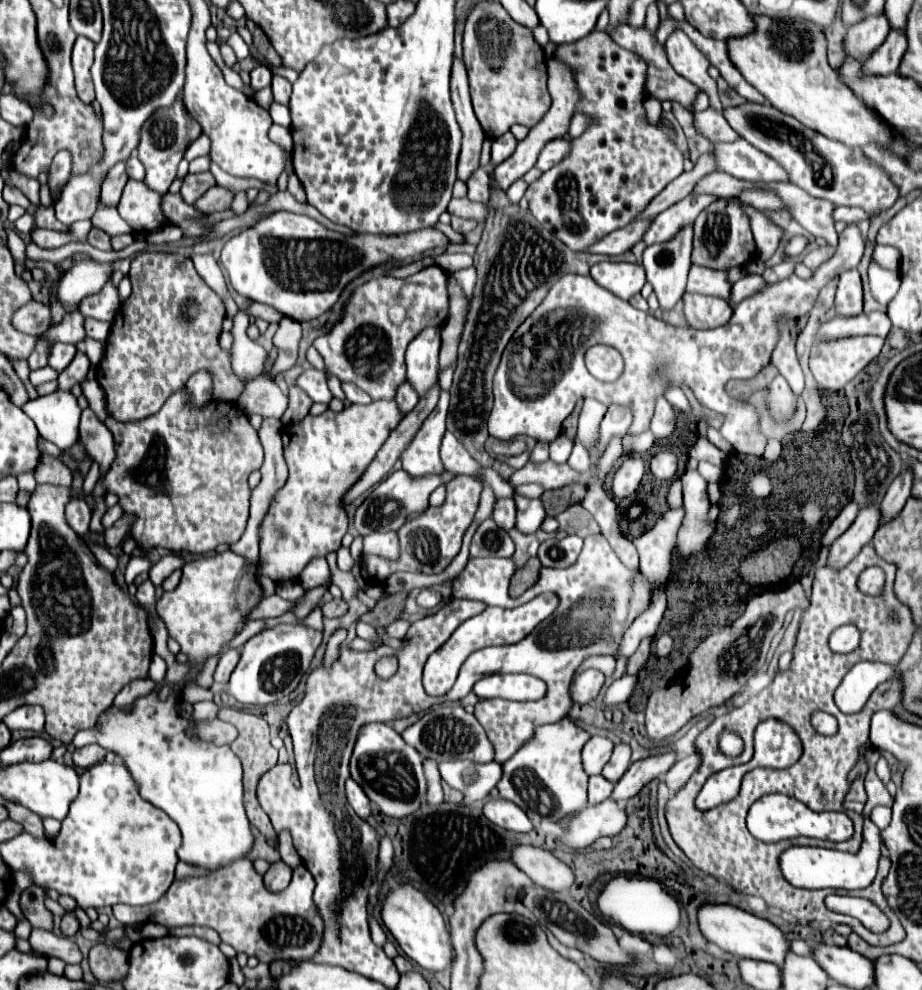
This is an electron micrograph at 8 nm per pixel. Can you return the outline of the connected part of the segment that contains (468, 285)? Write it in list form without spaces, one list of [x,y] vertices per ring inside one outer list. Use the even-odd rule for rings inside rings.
[[[470,266],[470,268],[464,268],[464,270],[458,270],[454,272],[452,276],[456,276],[456,282],[460,284],[464,296],[468,296],[468,310],[470,310],[470,300],[472,300],[472,292],[474,292],[474,286],[476,286],[476,268]]]

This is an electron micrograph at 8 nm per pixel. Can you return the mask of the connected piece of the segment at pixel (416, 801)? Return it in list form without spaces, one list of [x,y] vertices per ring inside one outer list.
[[[366,724],[358,732],[350,758],[350,776],[360,784],[370,802],[374,802],[382,814],[392,818],[410,816],[426,796],[426,778],[420,754],[388,724]]]

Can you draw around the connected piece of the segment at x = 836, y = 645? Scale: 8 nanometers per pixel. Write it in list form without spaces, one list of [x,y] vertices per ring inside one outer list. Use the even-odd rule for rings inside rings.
[[[836,630],[832,634],[832,640],[830,640],[830,646],[834,652],[850,652],[858,646],[858,642],[852,640],[852,632],[850,630]]]

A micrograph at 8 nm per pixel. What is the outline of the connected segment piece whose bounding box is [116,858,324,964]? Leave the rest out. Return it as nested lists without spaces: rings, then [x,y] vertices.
[[[240,858],[228,868],[220,868],[212,872],[210,876],[176,880],[156,904],[148,904],[140,908],[132,908],[128,904],[116,904],[116,918],[122,924],[146,924],[152,918],[152,922],[162,924],[166,928],[208,926],[208,928],[214,928],[220,934],[222,942],[230,944],[236,952],[256,956],[260,962],[266,962],[266,964],[270,964],[272,960],[310,960],[318,952],[320,940],[324,936],[324,922],[320,920],[318,908],[312,902],[312,892],[314,892],[314,880],[312,880],[312,874],[304,866],[296,866],[288,888],[274,894],[266,890],[266,886],[262,884],[262,876],[254,870],[252,862],[248,858]]]

